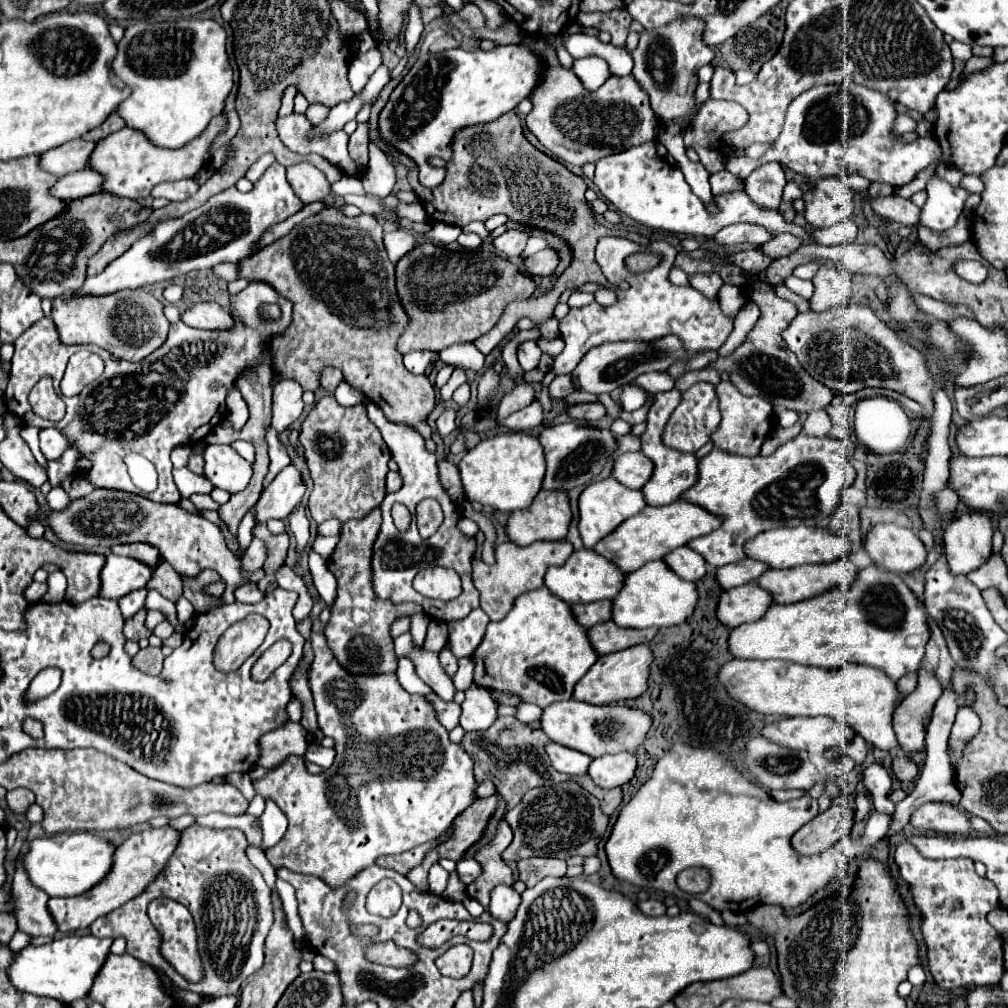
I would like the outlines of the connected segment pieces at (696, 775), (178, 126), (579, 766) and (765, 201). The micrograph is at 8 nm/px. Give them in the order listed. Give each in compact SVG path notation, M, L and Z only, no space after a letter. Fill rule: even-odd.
M675 743L671 751L659 759L653 777L635 793L635 797L621 809L613 825L613 833L605 845L609 865L619 881L627 881L639 887L653 887L677 899L701 899L717 911L725 909L751 909L763 903L777 903L784 909L795 909L811 899L819 889L829 883L843 881L847 867L859 857L867 855L871 847L887 833L891 817L877 811L871 813L865 831L859 839L847 839L845 849L827 849L817 855L799 855L791 847L791 837L805 823L817 815L817 799L803 797L795 801L777 803L771 795L755 783L749 783L743 773L733 765L729 755L711 751L709 747L687 747L687 743ZM687 867L703 867L711 875L711 885L705 893L689 895L681 891L675 877Z
M179 19L163 23L131 23L119 41L113 71L123 73L123 83L131 87L131 95L119 105L119 115L129 127L143 131L155 145L177 149L203 133L209 121L225 107L225 99L233 89L233 69L227 55L227 33L213 19Z
M549 743L547 745L547 755L551 757L553 767L561 773L567 773L567 775L585 775L587 767L591 765L589 755L583 755L575 749L563 747L559 743Z
M765 163L745 179L745 193L761 207L777 209L785 187L785 173L779 163Z

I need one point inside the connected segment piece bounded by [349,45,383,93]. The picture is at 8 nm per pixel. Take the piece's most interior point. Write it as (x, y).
(362, 67)

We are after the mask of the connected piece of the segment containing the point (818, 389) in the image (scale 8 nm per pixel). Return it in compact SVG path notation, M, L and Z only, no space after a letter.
M757 281L757 285L749 291L749 297L759 305L759 311L761 311L755 327L747 333L747 339L729 357L721 357L719 361L711 363L709 367L713 367L719 373L727 371L729 381L743 395L759 395L759 397L767 399L769 403L773 403L775 411L795 409L799 413L811 413L811 411L825 409L831 403L835 393L831 389L827 389L825 385L821 385L819 381L815 381L799 365L797 357L791 351L787 351L787 347L781 339L783 329L797 315L795 305L779 299L775 295L775 289L767 281Z

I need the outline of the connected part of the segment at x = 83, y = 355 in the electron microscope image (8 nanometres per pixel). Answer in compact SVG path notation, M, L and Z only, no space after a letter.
M77 351L67 364L61 381L61 391L66 396L78 395L85 386L103 373L103 359L91 351Z

